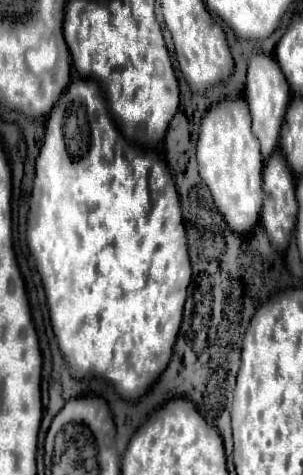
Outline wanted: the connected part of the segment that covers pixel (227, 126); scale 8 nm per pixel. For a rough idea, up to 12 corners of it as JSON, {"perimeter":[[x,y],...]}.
{"perimeter":[[248,103],[202,119],[198,173],[236,235],[258,225],[264,189]]}

